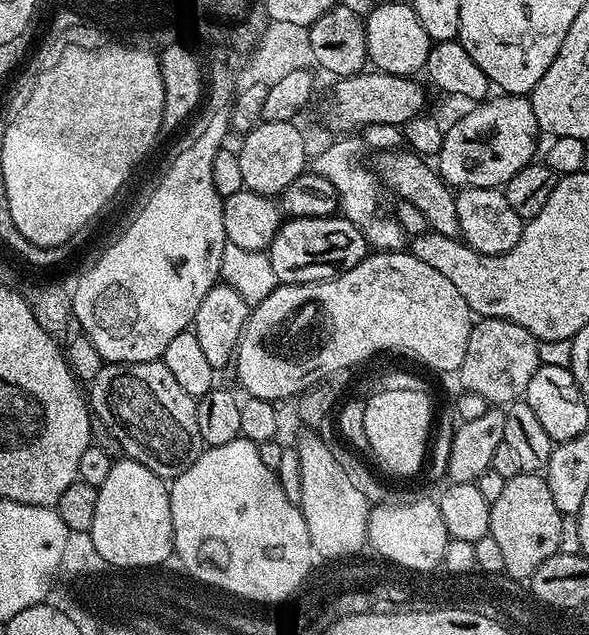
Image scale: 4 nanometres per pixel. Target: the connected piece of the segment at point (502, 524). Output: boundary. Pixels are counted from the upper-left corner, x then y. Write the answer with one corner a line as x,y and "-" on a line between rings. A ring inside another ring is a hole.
522,472
513,478
506,478
503,484
503,492
499,495
493,506
490,506
491,524
489,525
489,537
499,543
503,555
504,573
513,580
528,580
552,554
561,549
559,536
563,536
563,515
559,508
555,508
555,500
551,496
551,488
547,488
544,477
537,472

